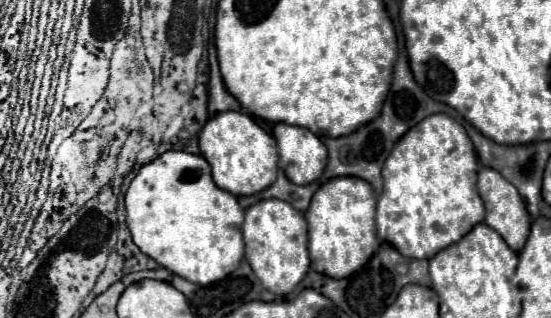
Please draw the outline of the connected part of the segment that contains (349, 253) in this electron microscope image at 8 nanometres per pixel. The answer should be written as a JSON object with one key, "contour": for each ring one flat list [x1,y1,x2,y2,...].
{"contour":[[336,177,322,185,304,213,308,221,308,251,312,269,334,279,350,277,364,267,378,249,376,195,370,183,358,177]]}

